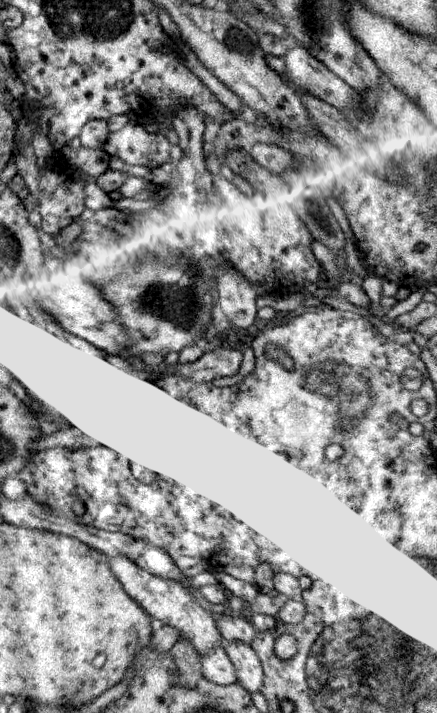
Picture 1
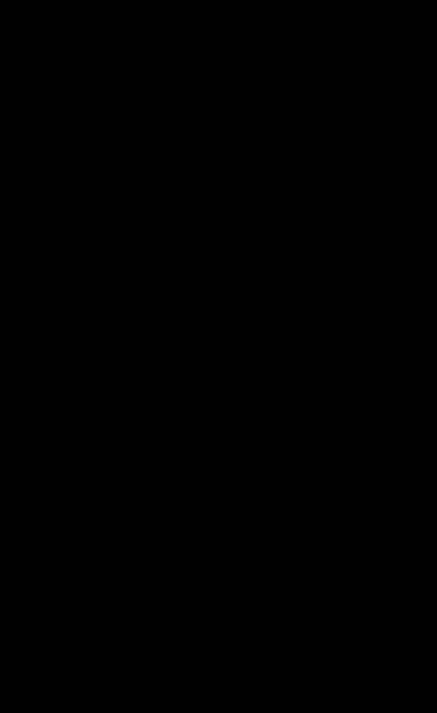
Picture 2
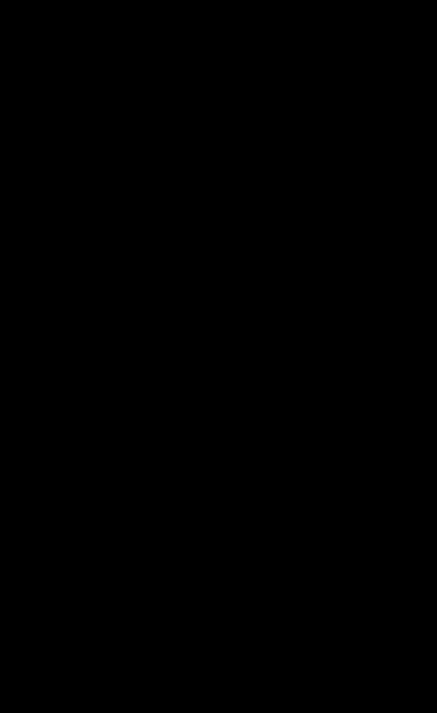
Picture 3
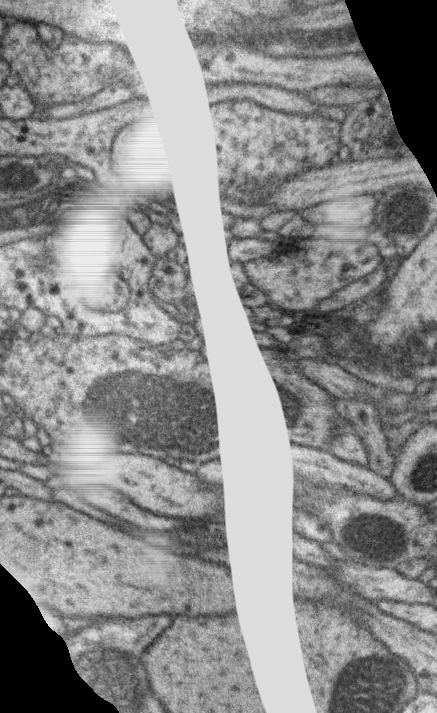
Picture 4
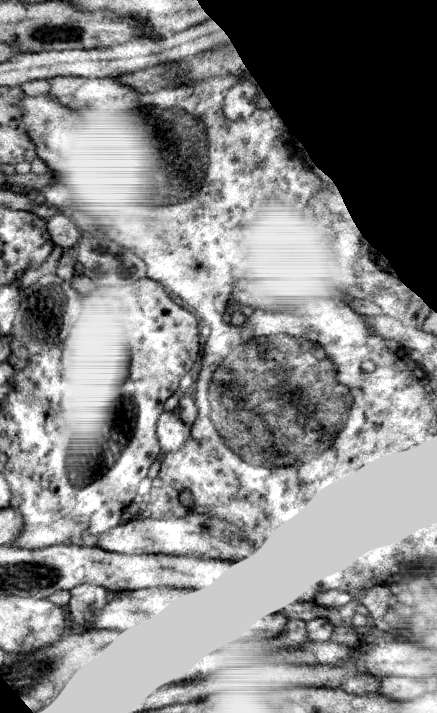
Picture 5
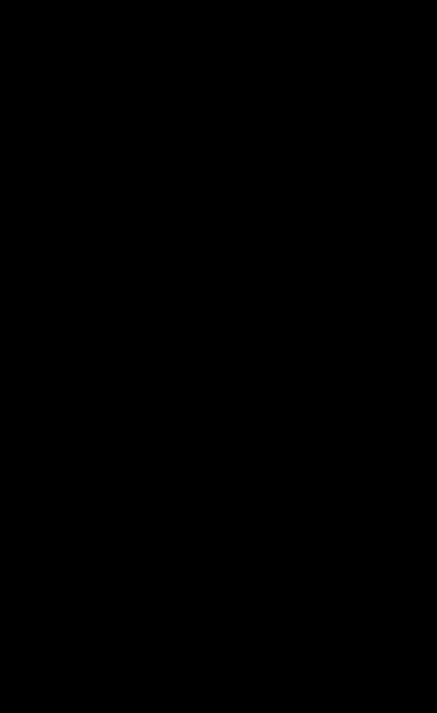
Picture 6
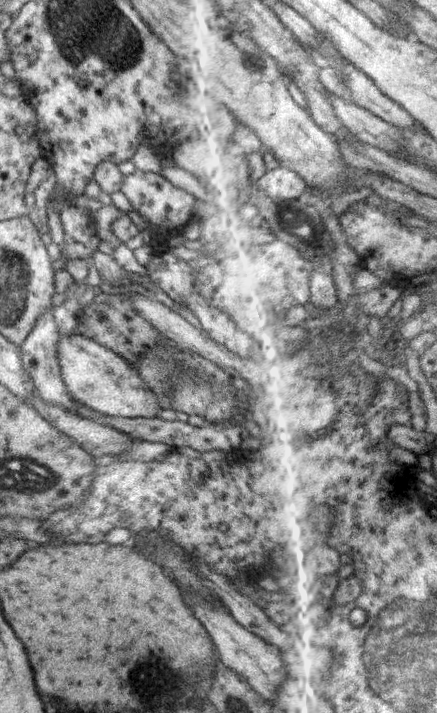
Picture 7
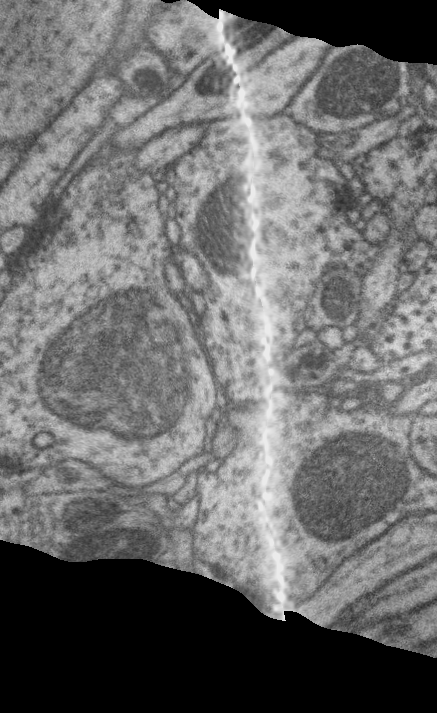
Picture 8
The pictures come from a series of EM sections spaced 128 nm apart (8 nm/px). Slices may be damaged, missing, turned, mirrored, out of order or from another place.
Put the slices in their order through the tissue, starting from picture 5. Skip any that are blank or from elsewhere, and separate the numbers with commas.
5, 8, 1, 7, 4

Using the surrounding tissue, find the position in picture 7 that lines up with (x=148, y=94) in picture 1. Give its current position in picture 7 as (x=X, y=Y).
(x=164, y=140)

